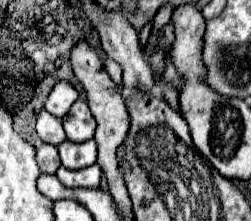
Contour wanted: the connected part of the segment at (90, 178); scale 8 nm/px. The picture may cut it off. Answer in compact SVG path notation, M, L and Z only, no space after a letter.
M93 163L85 169L77 169L77 171L59 167L55 175L59 177L59 181L65 187L99 187L99 183L101 183L101 167L97 163Z

